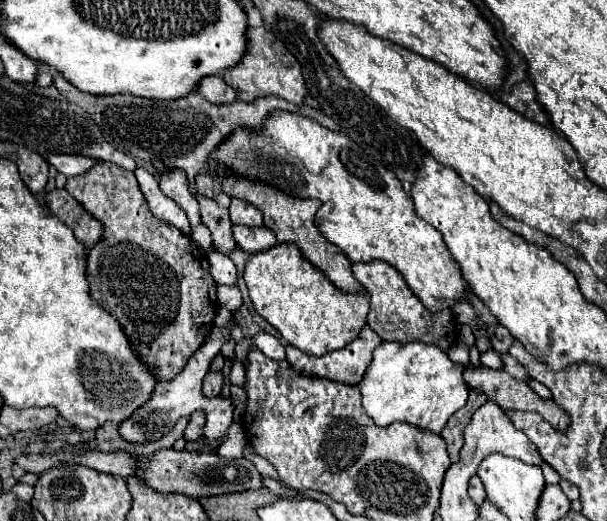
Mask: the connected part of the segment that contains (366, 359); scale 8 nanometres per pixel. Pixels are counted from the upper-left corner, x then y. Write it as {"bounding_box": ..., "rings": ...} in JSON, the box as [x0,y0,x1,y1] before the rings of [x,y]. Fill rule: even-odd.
{"bounding_box":[286,325,382,385],"rings":[[[366,325],[360,335],[350,343],[346,345],[344,349],[338,349],[338,351],[332,351],[332,353],[326,353],[322,357],[314,357],[314,355],[304,355],[300,349],[288,345],[286,347],[286,361],[292,365],[292,369],[296,369],[300,375],[320,375],[320,377],[326,377],[326,379],[332,379],[332,381],[340,381],[340,383],[348,383],[348,385],[358,385],[364,371],[368,369],[370,361],[372,361],[372,351],[382,343],[382,339]]]}

